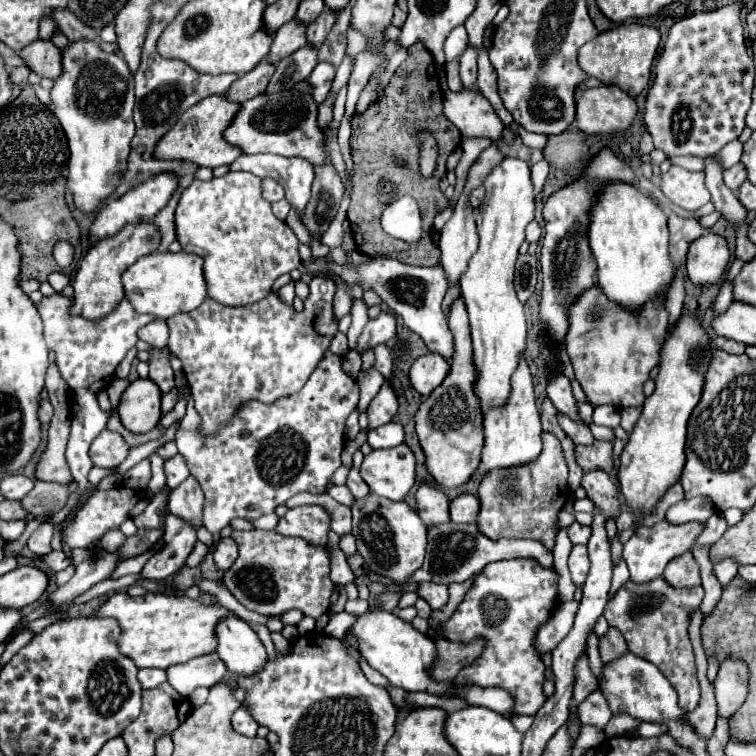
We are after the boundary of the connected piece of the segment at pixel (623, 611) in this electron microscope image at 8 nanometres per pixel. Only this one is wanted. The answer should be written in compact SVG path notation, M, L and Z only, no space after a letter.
M663 577L637 585L627 581L605 607L605 619L611 627L617 627L625 637L629 651L657 665L669 683L679 693L679 705L685 711L693 711L699 705L701 693L695 675L695 655L687 635L689 615L701 605L703 587L697 589L673 589Z

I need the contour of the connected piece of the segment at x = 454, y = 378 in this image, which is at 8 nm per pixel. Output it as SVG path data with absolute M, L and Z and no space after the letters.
M457 299L451 305L451 313L447 321L455 337L455 355L451 361L451 371L447 375L447 381L443 381L435 389L435 393L423 399L415 415L415 431L421 449L425 453L425 465L431 479L445 489L455 489L461 487L465 481L469 481L469 477L479 465L479 457L483 449L483 417L479 411L479 401L473 395L473 383L475 383L475 371L471 369L473 349L469 337L467 311L461 299Z

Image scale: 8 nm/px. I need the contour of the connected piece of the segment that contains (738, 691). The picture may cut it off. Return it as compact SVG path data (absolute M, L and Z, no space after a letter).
M727 659L719 667L719 675L715 679L715 697L719 707L717 715L729 721L741 707L745 691L747 691L747 665L743 661Z

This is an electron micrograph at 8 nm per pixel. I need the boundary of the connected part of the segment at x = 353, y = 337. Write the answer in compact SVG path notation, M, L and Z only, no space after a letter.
M353 299L353 307L351 307L351 327L347 331L347 339L349 339L349 351L355 349L355 341L359 339L359 333L363 331L363 327L369 321L369 307L363 299Z

